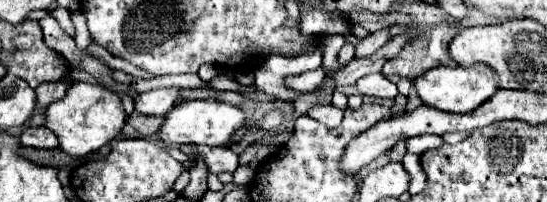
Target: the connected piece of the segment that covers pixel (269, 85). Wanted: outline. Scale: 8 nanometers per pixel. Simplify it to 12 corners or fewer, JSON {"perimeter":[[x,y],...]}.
{"perimeter":[[321,48],[301,56],[265,56],[255,68],[255,88],[279,100],[301,92],[283,78],[321,66]]}

